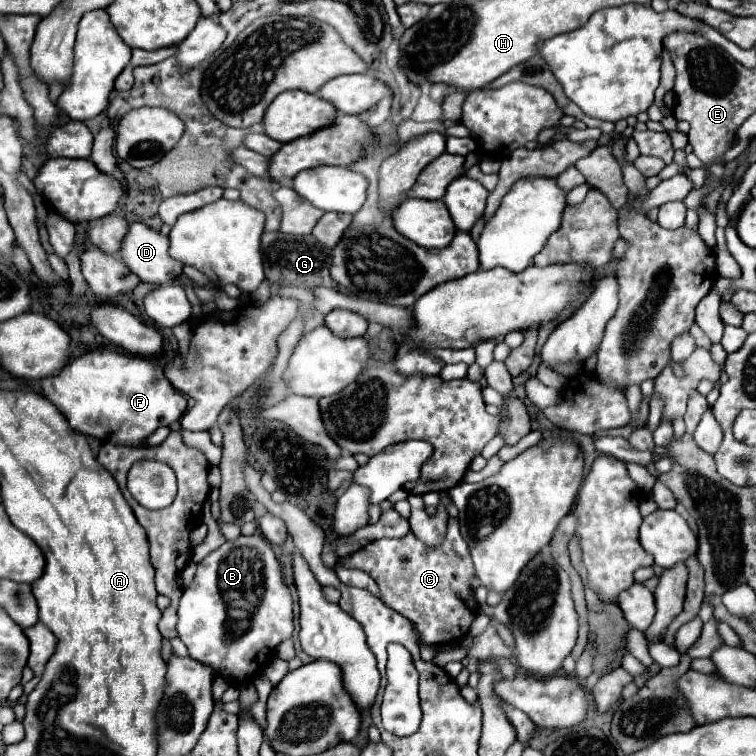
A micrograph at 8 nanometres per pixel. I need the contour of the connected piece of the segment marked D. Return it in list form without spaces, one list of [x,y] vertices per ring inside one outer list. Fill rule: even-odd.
[[[139,221],[129,225],[121,259],[143,283],[163,285],[183,273],[183,263],[169,255],[169,237]]]

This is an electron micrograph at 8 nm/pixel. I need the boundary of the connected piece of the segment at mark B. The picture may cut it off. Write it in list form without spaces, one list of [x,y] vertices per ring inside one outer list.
[[[239,535],[235,541],[225,541],[217,551],[209,553],[199,565],[197,565],[197,573],[195,573],[195,579],[193,583],[183,589],[183,597],[181,597],[181,603],[179,603],[179,623],[177,623],[177,631],[179,631],[179,637],[181,641],[187,645],[189,649],[189,655],[195,659],[195,661],[201,661],[205,665],[211,665],[215,669],[219,669],[219,675],[223,675],[225,679],[229,681],[253,681],[257,675],[261,675],[261,671],[271,663],[271,655],[273,655],[273,649],[285,641],[285,639],[291,639],[293,635],[293,597],[291,597],[291,591],[285,583],[285,575],[281,571],[281,565],[273,553],[273,549],[269,547],[269,543],[261,537],[261,535]]]

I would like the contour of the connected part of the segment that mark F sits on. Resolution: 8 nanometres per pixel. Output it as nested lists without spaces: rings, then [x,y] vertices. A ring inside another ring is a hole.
[[[91,351],[73,359],[67,369],[39,381],[41,393],[55,403],[69,425],[101,442],[139,447],[157,427],[171,425],[187,409],[187,397],[173,389],[157,359],[117,351]]]

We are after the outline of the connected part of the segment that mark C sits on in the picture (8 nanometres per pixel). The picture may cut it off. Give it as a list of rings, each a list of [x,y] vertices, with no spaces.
[[[455,517],[447,521],[447,535],[437,547],[427,547],[411,531],[401,539],[377,539],[359,551],[339,559],[345,567],[369,573],[379,591],[381,601],[415,623],[425,645],[445,645],[463,639],[475,619],[477,601],[471,579],[475,577],[469,545],[461,537]]]

